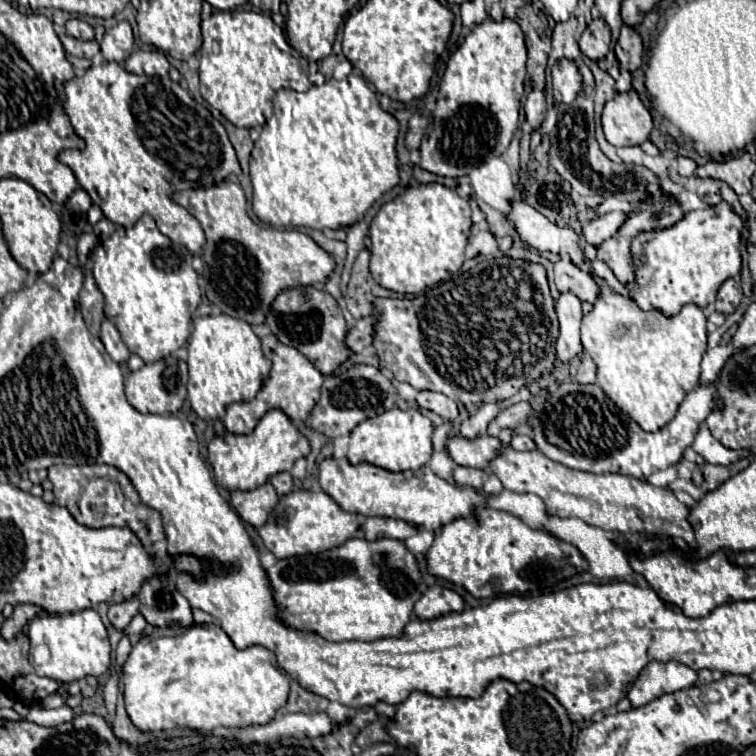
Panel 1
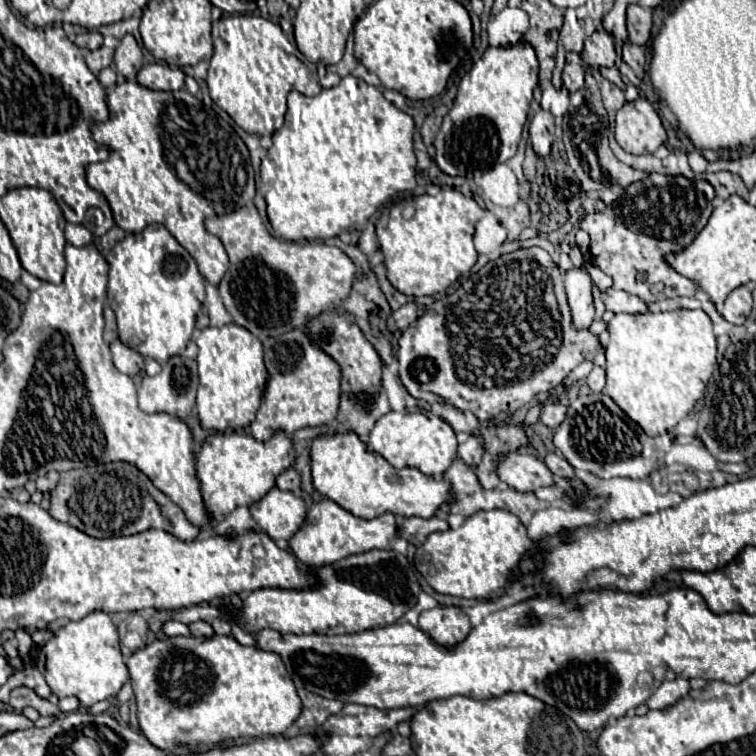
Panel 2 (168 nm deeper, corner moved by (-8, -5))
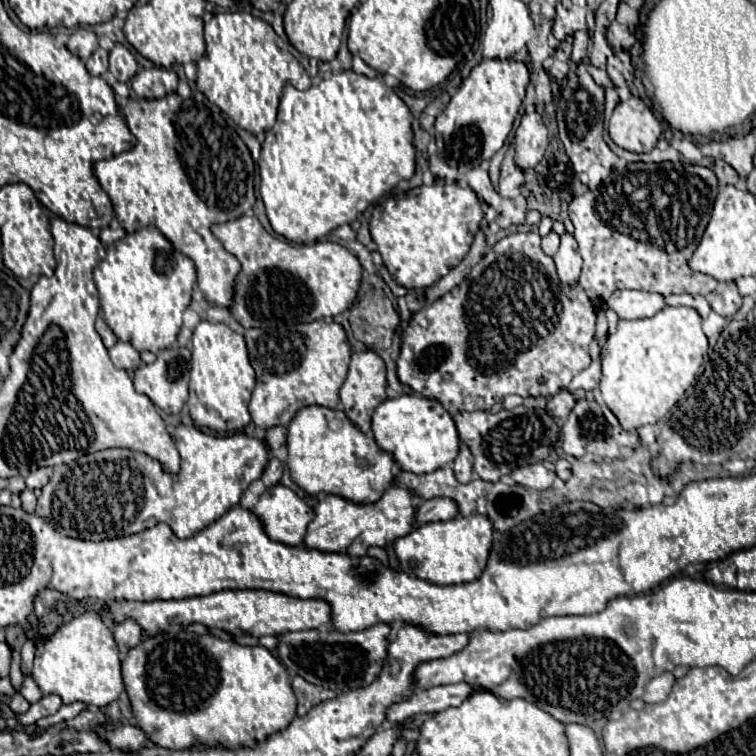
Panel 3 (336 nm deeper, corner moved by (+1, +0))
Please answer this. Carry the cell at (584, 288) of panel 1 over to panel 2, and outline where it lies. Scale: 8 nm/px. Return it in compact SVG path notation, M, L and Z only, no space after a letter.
M609 288L607 292L601 294L601 300L603 300L605 308L611 310L611 312L627 312L627 314L647 312L647 304L641 298L637 298L633 294L627 294L623 290Z

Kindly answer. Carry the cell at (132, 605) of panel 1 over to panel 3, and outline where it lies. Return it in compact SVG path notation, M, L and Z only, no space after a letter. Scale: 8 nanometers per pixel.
M126 621L114 629L114 639L120 649L120 657L124 657L130 649L140 645L142 641L142 629L134 621Z

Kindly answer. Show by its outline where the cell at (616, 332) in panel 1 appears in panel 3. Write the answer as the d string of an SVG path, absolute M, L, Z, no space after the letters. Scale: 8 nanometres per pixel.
M664 307L650 319L620 321L616 333L608 335L602 357L602 399L626 431L654 425L670 415L670 409L696 381L706 351L702 317L690 307Z

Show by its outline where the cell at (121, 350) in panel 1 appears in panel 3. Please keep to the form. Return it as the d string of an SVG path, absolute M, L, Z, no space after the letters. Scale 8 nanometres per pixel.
M118 341L112 349L110 349L110 357L112 357L112 363L116 365L116 367L120 367L120 369L136 369L138 365L140 365L140 353L132 347L132 345L128 345L128 343L124 343L124 341Z

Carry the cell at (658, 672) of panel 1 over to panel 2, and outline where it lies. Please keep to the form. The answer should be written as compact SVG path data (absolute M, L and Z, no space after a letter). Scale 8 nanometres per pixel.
M675 678L671 682L663 682L655 694L647 700L647 706L651 710L663 710L667 706L671 706L673 702L681 700L685 694L689 694L691 686L689 686L689 680L687 678Z

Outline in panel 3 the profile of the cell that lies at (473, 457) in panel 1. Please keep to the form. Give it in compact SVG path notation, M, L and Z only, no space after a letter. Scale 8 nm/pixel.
M534 463L534 465L528 465L528 467L520 467L512 473L512 479L518 483L518 485L524 485L524 487L532 487L536 491L546 491L552 487L554 479L556 479L556 473L548 467L544 467L542 463Z

